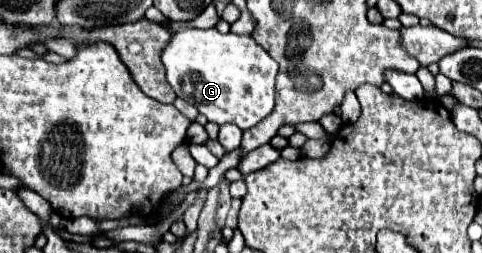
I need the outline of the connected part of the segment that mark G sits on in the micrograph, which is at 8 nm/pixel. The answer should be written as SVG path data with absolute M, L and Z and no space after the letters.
M181 27L163 49L161 61L177 97L195 105L199 113L217 125L233 123L241 129L251 129L275 105L275 75L279 67L251 35L223 35L217 29Z

